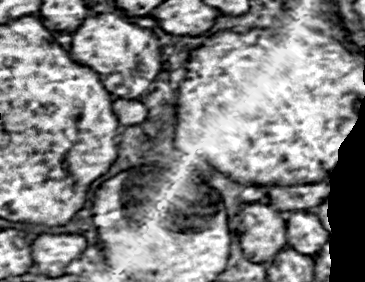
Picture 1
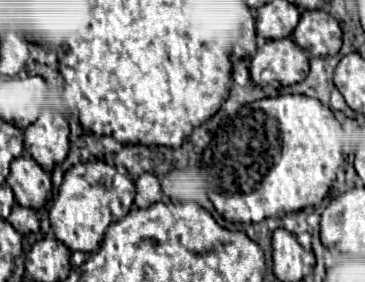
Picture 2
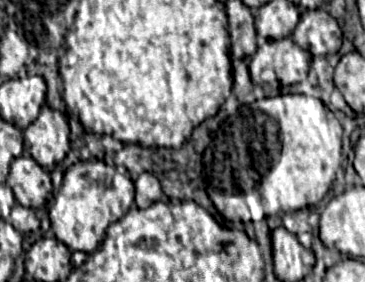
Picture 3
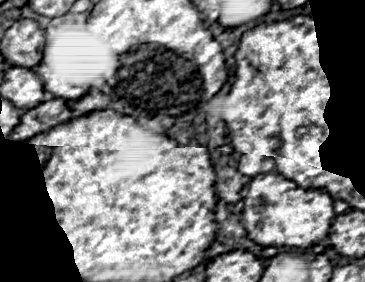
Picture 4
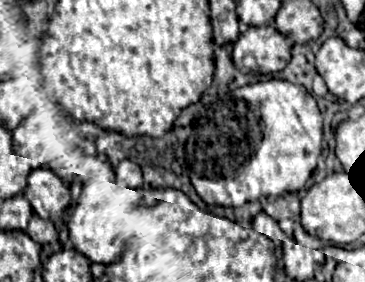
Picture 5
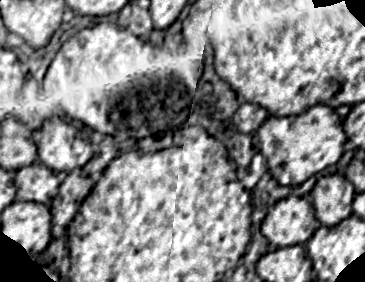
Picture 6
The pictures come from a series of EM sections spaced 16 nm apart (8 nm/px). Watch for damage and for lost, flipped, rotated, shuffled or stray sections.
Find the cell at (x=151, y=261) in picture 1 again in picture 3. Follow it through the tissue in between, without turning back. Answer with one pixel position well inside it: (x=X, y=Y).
(x=311, y=141)

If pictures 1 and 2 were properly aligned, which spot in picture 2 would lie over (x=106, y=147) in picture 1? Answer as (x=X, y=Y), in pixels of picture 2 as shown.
(x=184, y=212)

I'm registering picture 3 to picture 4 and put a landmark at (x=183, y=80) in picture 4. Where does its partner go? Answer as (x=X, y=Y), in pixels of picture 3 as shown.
(x=234, y=174)

